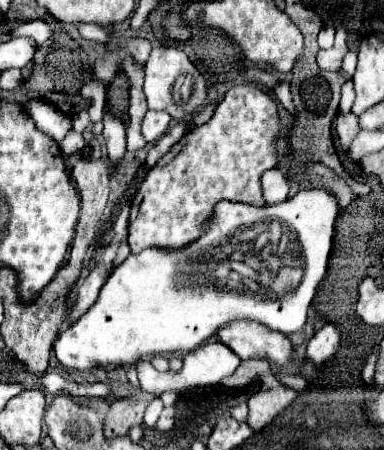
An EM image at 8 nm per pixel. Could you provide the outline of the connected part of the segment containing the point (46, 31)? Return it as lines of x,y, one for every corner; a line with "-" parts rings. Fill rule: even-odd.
35,19
35,21
27,21
25,25
21,25
21,31
17,31
17,35
27,35
33,37
37,41
37,45
43,45
51,35
55,33
53,23
43,21
43,19

